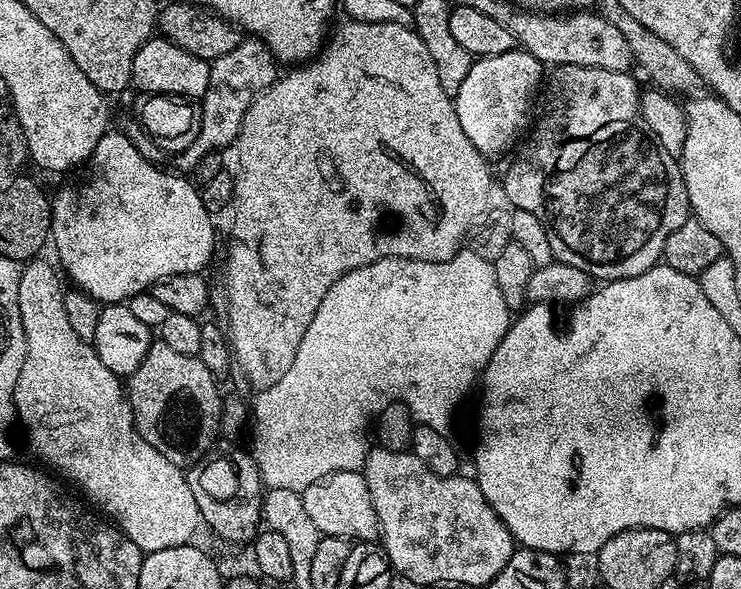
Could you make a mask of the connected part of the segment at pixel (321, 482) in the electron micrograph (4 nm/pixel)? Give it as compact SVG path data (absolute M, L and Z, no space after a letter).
M335 472L326 478L318 478L318 482L306 486L302 495L306 514L314 521L314 526L318 526L321 536L342 536L349 542L372 542L379 537L378 514L374 510L370 490L360 472Z

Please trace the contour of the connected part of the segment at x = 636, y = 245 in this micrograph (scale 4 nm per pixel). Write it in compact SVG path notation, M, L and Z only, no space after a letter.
M555 65L546 76L546 91L543 93L544 113L541 114L540 121L537 122L536 129L532 132L532 137L525 142L524 149L513 158L512 165L509 166L508 173L504 176L504 196L509 200L507 203L513 209L530 210L530 214L534 214L534 218L542 222L542 226L548 232L555 259L566 262L566 266L578 266L578 270L586 270L588 276L600 282L634 278L646 270L655 268L661 263L664 255L666 238L670 238L670 234L674 234L674 230L678 230L682 222L690 219L686 182L680 170L679 159L672 156L666 150L666 146L662 146L662 142L658 142L658 138L649 130L640 113L641 95L641 85L635 75L628 72L598 70L590 66Z

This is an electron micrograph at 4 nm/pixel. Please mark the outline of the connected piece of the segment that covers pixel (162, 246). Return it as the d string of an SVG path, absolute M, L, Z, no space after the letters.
M110 130L98 142L91 160L87 161L88 177L81 184L68 184L57 196L51 197L52 201L52 231L51 239L56 240L56 256L59 267L73 280L75 287L81 292L90 294L90 298L99 300L101 305L122 304L128 301L131 296L137 296L139 292L147 292L159 282L178 274L203 273L204 267L212 260L212 251L216 248L216 228L212 225L213 213L208 211L203 204L201 189L191 179L183 180L175 171L163 172L159 163L148 160L136 149L134 142L123 131Z

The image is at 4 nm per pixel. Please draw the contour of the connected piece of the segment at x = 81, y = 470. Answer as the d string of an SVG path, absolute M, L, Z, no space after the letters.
M33 258L20 269L18 310L22 330L26 334L26 358L22 362L22 374L18 374L16 389L12 392L19 423L20 420L24 423L28 440L33 450L45 460L43 463L49 469L57 468L52 470L61 477L69 476L141 552L147 554L187 544L193 539L196 527L202 524L200 507L198 502L194 502L194 494L190 494L188 477L177 464L158 454L158 450L142 438L136 429L121 377L106 370L91 343L78 338L77 332L70 327L64 305L66 288L60 285L61 273L57 265L52 264L47 264L44 258Z

